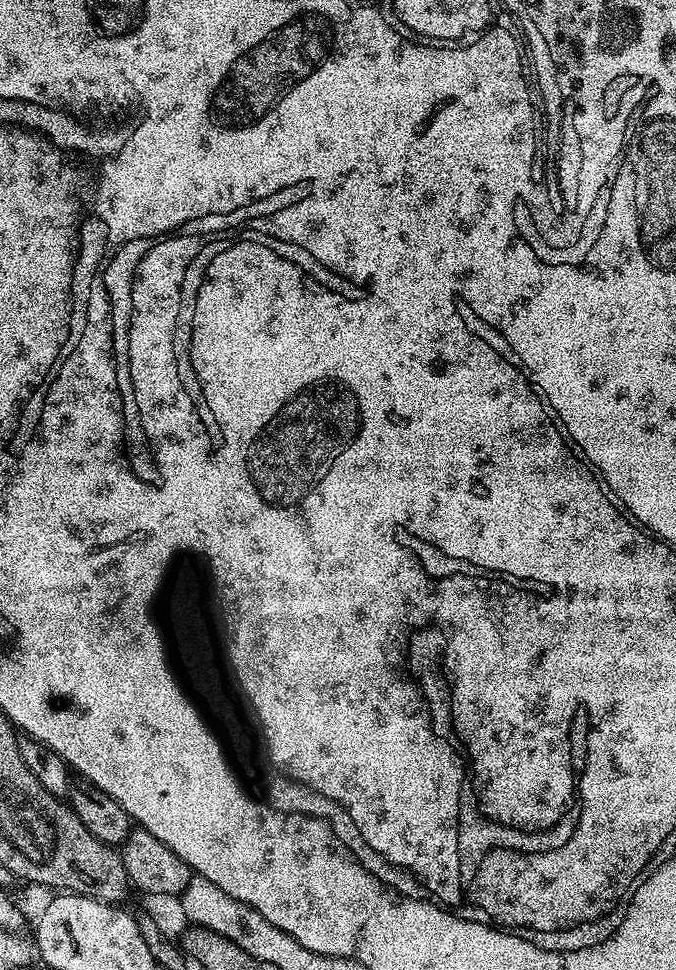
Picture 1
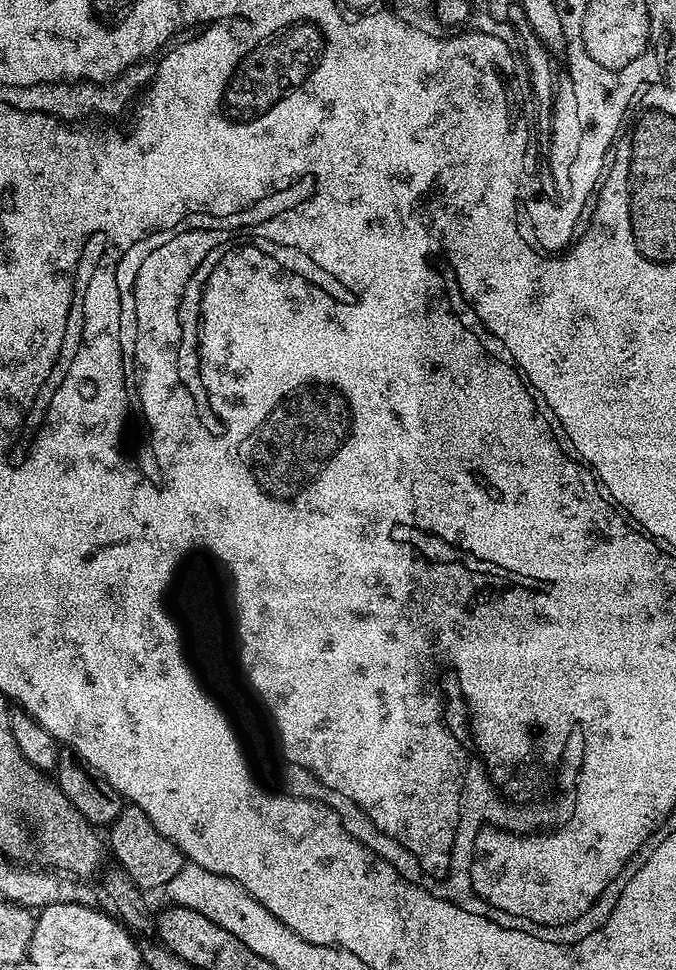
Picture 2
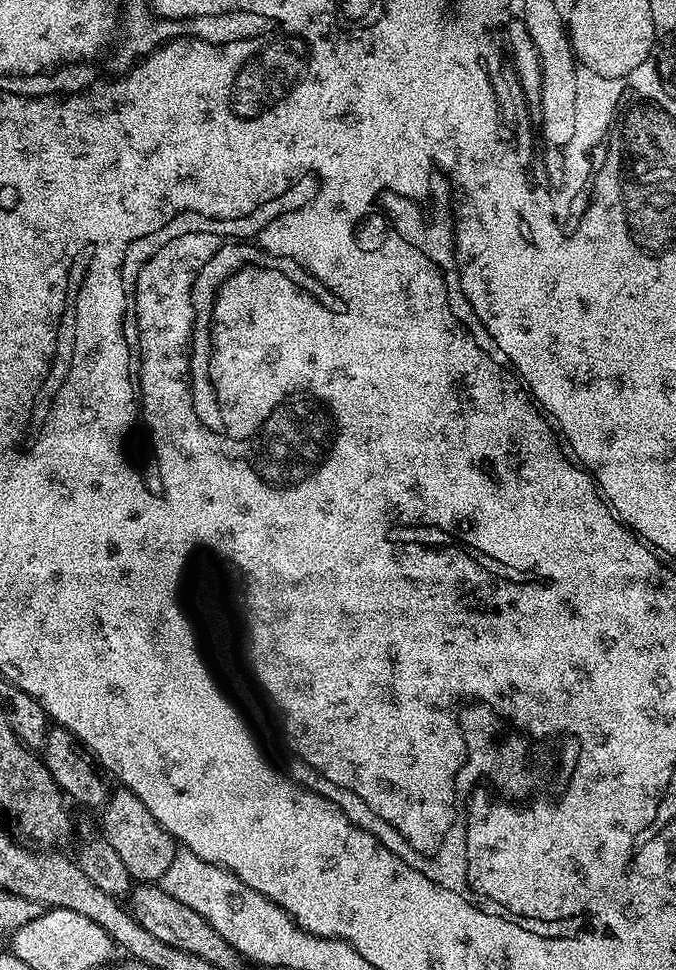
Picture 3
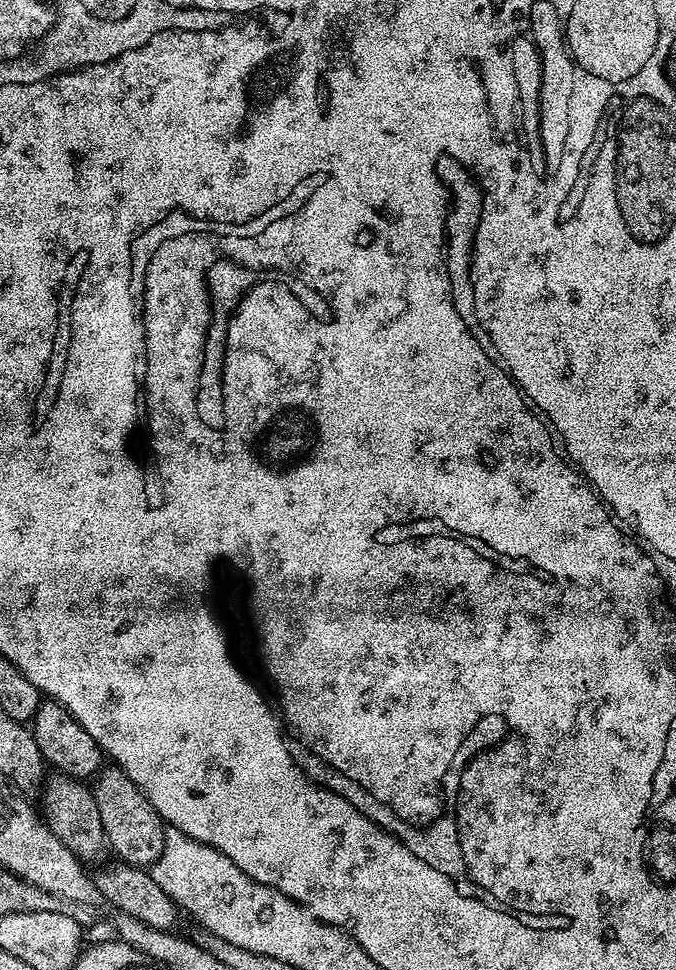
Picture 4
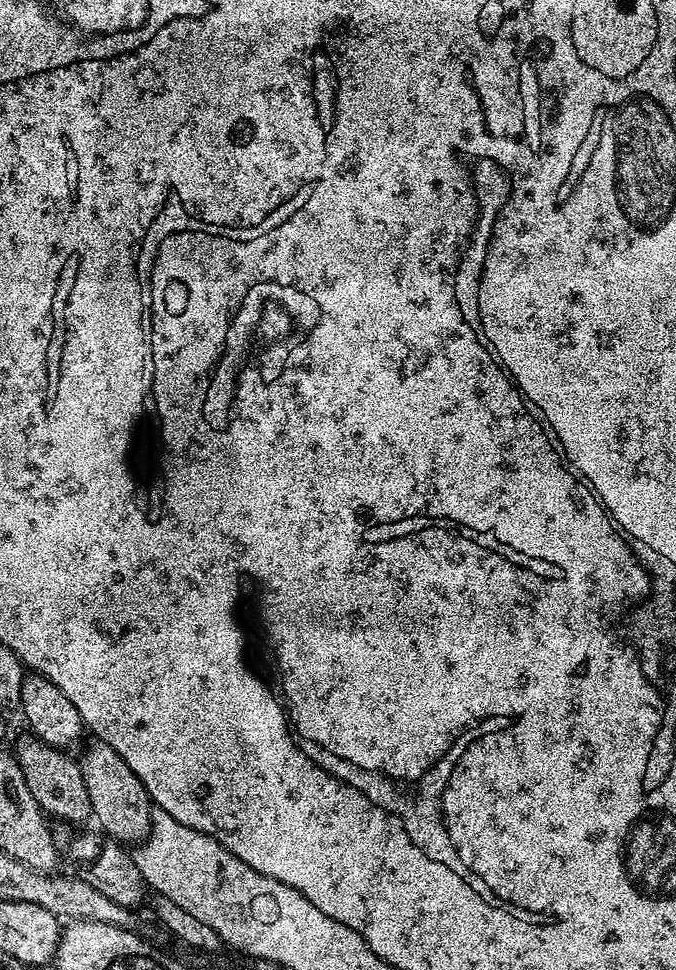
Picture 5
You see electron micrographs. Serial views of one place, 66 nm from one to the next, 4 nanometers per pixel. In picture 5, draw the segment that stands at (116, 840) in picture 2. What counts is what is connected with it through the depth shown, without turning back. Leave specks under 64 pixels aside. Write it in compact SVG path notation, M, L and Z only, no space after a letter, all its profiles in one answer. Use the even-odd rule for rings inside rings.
M92 742L85 750L84 756L79 757L79 762L82 778L86 782L86 794L90 794L92 816L101 824L99 827L111 839L118 840L125 846L139 845L147 836L148 828L152 824L154 805L138 774L134 774L134 770L126 766L118 750L99 742Z

